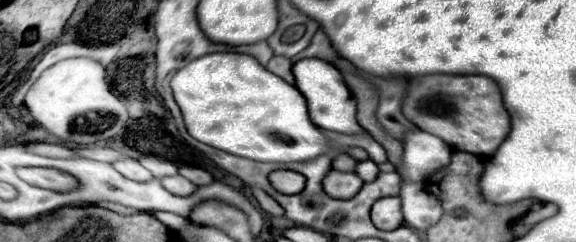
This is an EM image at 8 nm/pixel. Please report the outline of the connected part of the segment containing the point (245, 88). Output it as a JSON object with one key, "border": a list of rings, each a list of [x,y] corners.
{"border":[[[216,52],[192,60],[182,70],[178,70],[170,82],[174,98],[182,110],[186,128],[190,136],[212,148],[224,150],[228,154],[244,156],[256,162],[298,162],[312,160],[320,152],[328,152],[328,138],[310,122],[306,98],[300,90],[280,76],[268,72],[254,56],[236,52]]]}

